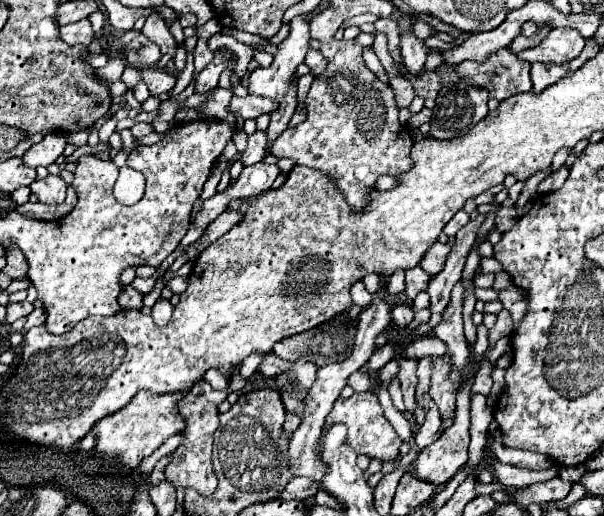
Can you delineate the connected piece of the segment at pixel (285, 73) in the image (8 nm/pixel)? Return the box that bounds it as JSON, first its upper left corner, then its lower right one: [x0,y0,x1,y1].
[248,16,310,102]

